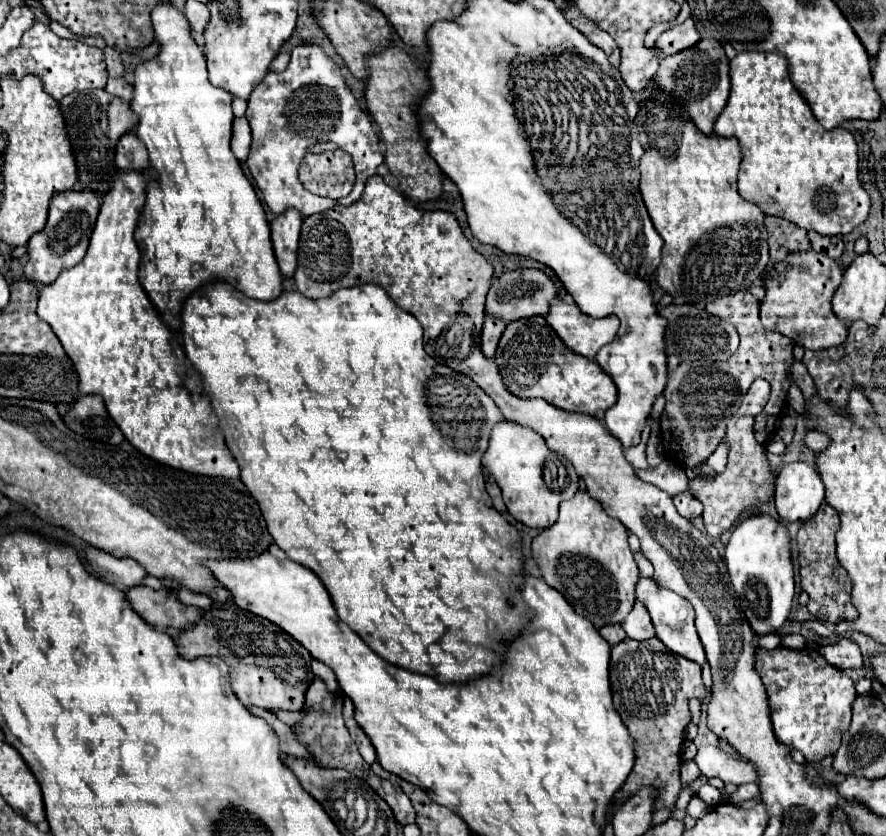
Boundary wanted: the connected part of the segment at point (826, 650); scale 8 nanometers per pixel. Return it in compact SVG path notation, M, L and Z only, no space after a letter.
M841 638L835 644L827 644L821 646L819 652L827 658L829 664L835 664L841 670L849 670L849 668L863 668L863 660L861 660L861 652L859 646L849 640L849 638Z

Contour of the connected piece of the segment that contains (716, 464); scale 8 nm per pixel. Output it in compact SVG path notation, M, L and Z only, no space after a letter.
M724 440L718 446L718 449L706 460L704 463L699 464L693 470L699 472L703 465L708 464L712 467L717 473L723 472L726 468L727 457L729 452L729 446Z

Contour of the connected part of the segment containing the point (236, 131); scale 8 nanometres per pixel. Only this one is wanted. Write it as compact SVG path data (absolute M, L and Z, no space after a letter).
M235 118L233 122L233 138L231 138L231 150L235 154L235 158L243 164L247 160L249 154L249 146L251 146L251 130L245 118Z

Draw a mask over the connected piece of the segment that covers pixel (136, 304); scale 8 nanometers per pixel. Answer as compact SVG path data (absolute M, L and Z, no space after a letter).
M151 170L117 174L109 194L101 204L85 258L77 266L61 272L55 284L45 286L39 292L37 316L51 326L69 360L73 362L79 378L79 394L103 396L109 416L141 454L183 472L233 480L239 478L239 466L233 460L229 448L223 444L223 436L217 432L217 420L211 412L209 400L203 398L205 394L201 390L201 380L197 380L183 348L179 348L179 338L163 322L161 314L149 296L145 296L139 282L141 252L133 238L133 230L145 204L145 186L149 174Z

